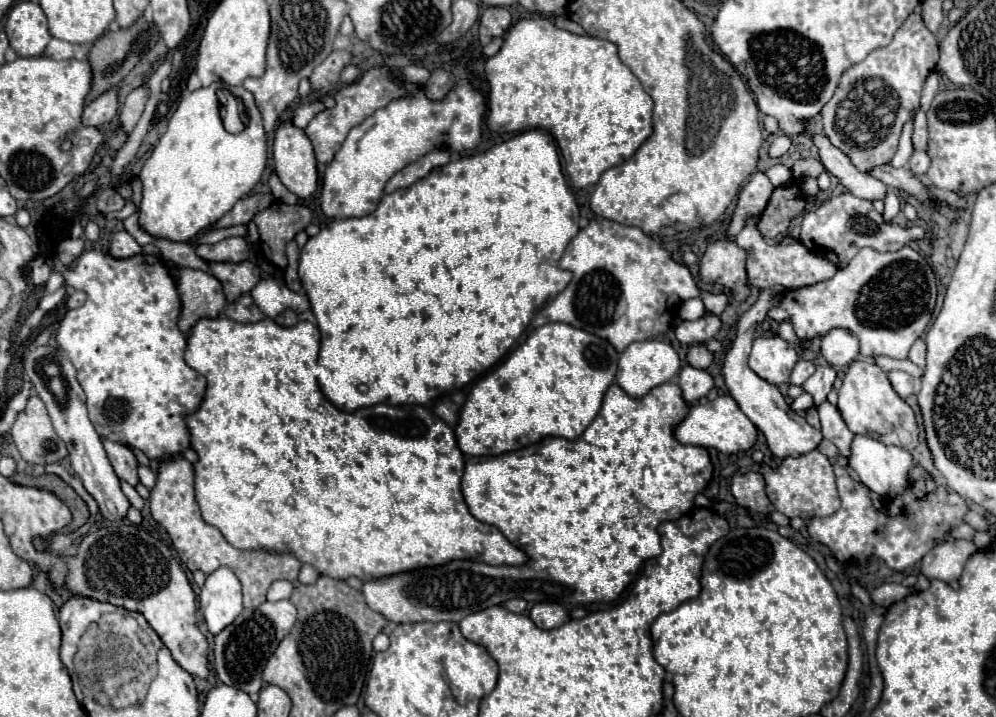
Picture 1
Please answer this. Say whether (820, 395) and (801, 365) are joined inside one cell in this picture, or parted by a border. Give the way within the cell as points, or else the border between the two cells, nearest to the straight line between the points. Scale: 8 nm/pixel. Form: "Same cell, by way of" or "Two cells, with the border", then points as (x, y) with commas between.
Two cells, with the border (802, 387), (802, 384), (814, 374), (816, 367)

